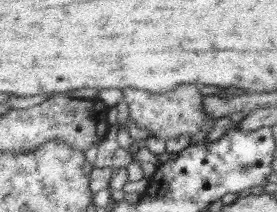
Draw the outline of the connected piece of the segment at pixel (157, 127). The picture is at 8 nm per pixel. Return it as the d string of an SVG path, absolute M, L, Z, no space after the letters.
M182 84L176 86L174 90L162 94L154 94L144 92L144 90L136 90L136 88L123 88L123 101L128 104L128 115L134 119L134 122L143 129L148 129L151 136L167 140L176 138L184 134L192 136L202 128L208 128L209 132L214 129L214 119L208 116L203 109L203 95L200 88L196 88L194 84Z

